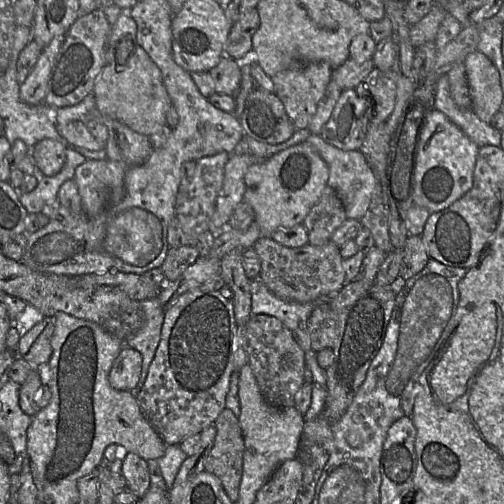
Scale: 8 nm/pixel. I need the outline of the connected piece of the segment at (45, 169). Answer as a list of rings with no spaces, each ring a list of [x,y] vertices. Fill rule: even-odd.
[[[46,138],[31,148],[30,156],[39,174],[55,176],[65,163],[66,146],[56,140]]]

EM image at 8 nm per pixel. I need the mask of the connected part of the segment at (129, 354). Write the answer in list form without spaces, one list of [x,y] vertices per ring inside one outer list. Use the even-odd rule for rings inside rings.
[[[124,345],[109,372],[109,383],[116,390],[132,391],[138,384],[141,369],[141,353]]]

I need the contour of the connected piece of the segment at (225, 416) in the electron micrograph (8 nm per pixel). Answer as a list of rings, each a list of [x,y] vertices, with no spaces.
[[[224,408],[216,421],[213,447],[204,463],[204,471],[215,475],[229,499],[236,503],[243,469],[244,439],[238,418]]]

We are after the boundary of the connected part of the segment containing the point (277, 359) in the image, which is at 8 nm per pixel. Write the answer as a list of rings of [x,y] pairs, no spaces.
[[[252,315],[245,324],[248,364],[264,400],[275,408],[295,406],[295,396],[304,383],[305,352],[277,318]]]

